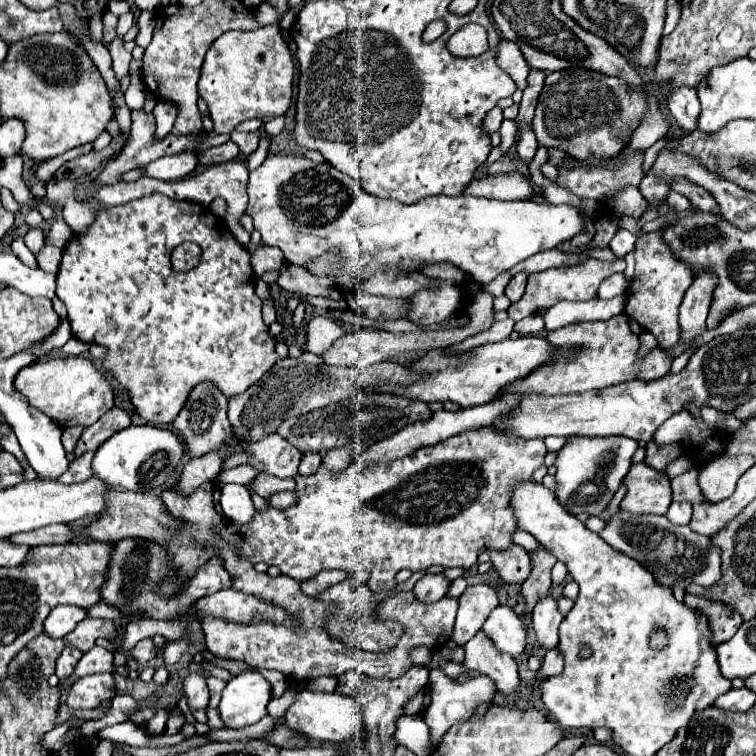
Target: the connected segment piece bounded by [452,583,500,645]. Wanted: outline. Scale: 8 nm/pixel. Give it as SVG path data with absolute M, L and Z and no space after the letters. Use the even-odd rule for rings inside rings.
M488 583L468 587L460 597L460 609L452 641L464 645L468 639L472 639L472 635L476 635L482 629L484 619L488 619L488 615L492 613L492 609L498 607L498 603L500 601L496 589L490 587Z

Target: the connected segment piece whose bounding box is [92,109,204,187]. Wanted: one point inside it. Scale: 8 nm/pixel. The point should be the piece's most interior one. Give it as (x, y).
(142, 148)

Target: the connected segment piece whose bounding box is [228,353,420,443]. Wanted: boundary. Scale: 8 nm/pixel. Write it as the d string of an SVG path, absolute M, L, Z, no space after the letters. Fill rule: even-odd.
M302 353L300 357L280 359L272 367L272 371L268 371L268 375L264 375L264 379L260 379L260 383L256 383L246 393L230 397L228 399L228 419L232 423L236 437L252 443L252 441L262 439L266 433L276 431L284 419L298 417L308 411L322 409L332 403L350 399L352 395L358 393L358 381L364 387L368 387L372 383L376 385L380 381L394 381L398 385L408 385L418 377L420 377L420 373L414 373L410 369L406 371L402 365L396 365L396 363L380 363L366 371L360 371L360 375L358 375L358 371L354 367L324 365L322 359L316 357L314 353Z

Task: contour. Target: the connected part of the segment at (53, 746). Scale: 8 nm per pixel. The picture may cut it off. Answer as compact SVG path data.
M76 720L76 723L70 724L65 722L55 727L52 731L49 731L44 735L40 746L48 749L49 751L59 752L65 745L65 735L72 725L80 727L84 723L83 720Z

